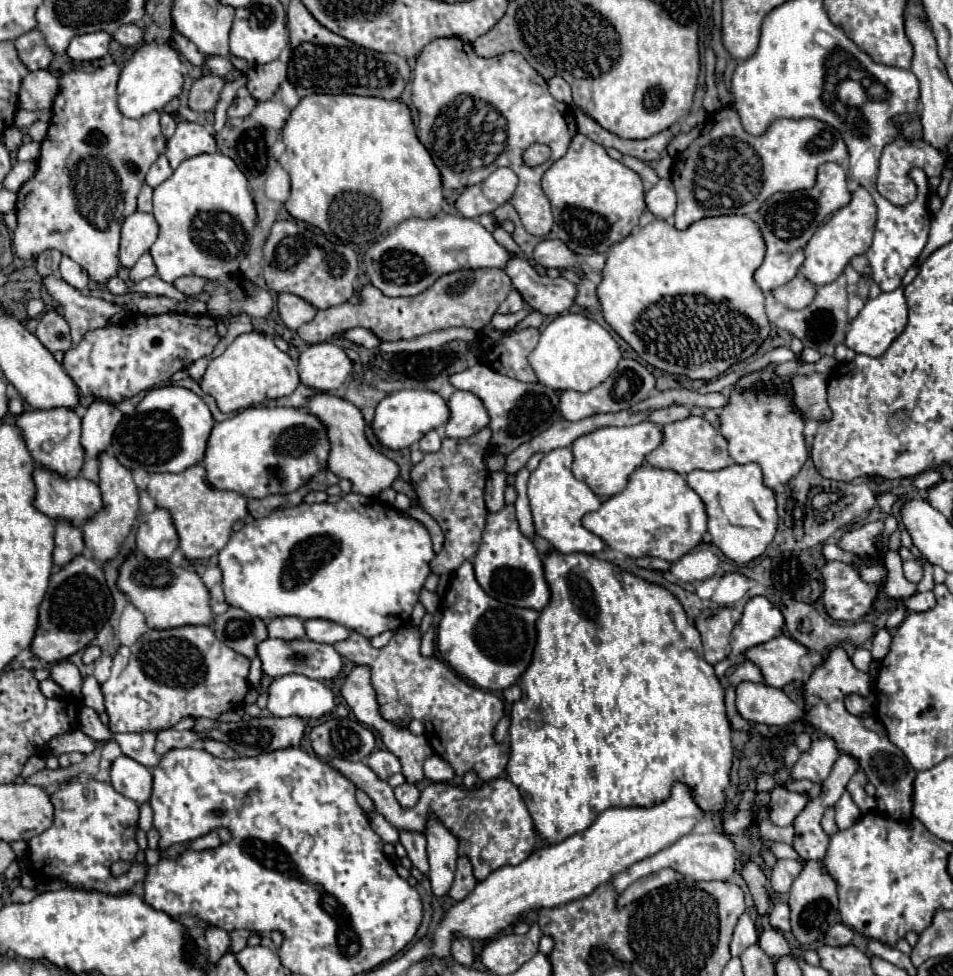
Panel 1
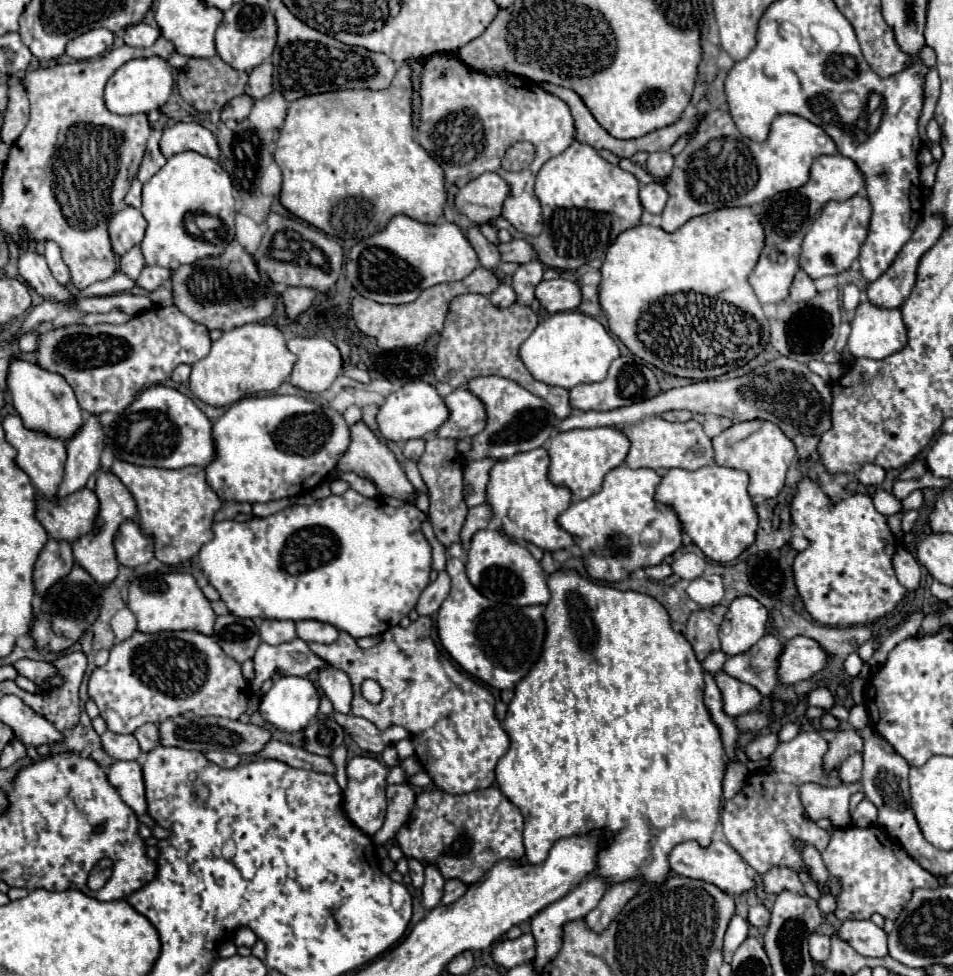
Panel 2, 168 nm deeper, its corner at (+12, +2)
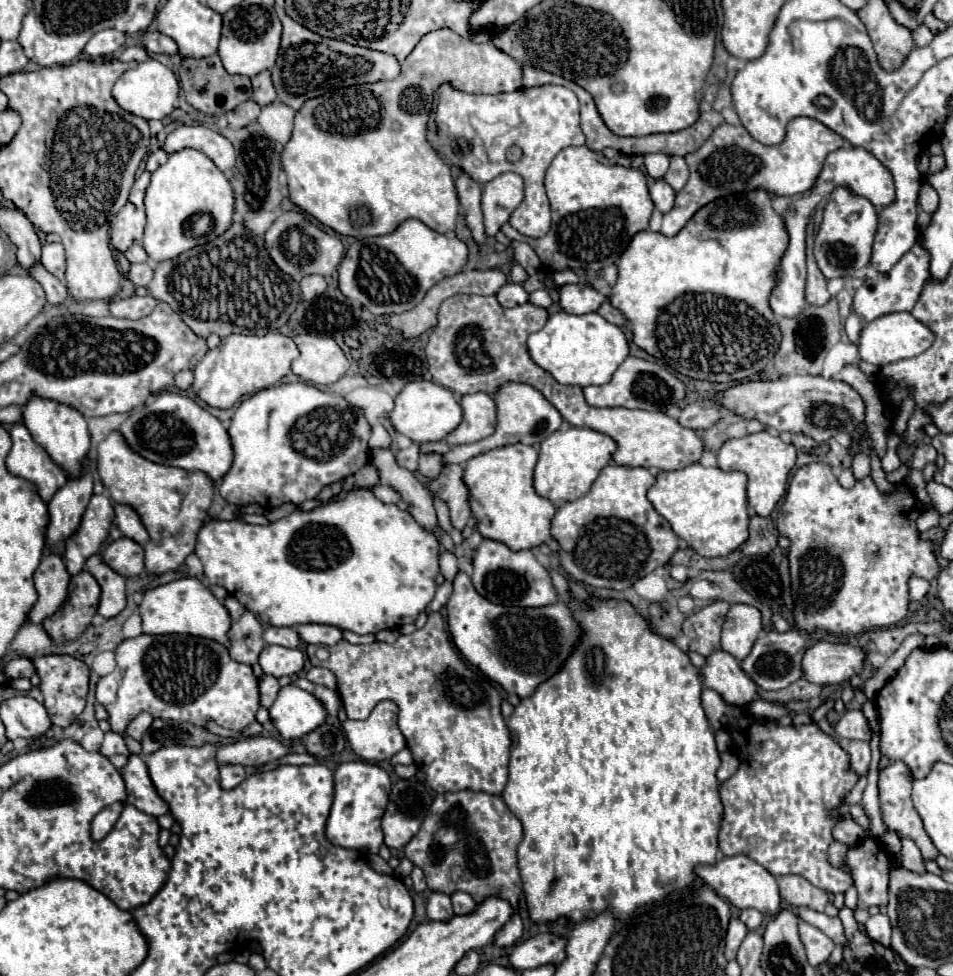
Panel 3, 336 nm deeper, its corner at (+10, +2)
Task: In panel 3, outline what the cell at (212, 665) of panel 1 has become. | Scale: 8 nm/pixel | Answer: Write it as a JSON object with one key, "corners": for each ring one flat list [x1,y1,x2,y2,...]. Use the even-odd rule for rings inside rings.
{"corners":[[147,636,123,640,115,650,117,666,97,682,97,702,109,714,111,730,125,734,129,722,139,712,149,712,161,720,183,720,203,726,207,718,219,726,241,732,255,722,259,708,259,688,251,666,229,658,225,646,215,640,195,636]]}

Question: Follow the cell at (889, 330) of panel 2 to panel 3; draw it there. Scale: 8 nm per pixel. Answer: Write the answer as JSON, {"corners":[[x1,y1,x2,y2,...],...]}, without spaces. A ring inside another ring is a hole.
{"corners":[[893,312,893,314,883,314,875,318,873,322,867,322,861,330,859,338,859,354,865,362,875,364,875,366,885,366,895,360,903,358,913,358,921,352,925,352,933,342,933,332,923,326,919,320,915,320,909,312]]}

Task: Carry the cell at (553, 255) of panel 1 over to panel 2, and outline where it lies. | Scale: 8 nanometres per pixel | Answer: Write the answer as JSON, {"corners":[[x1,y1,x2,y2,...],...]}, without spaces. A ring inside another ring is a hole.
{"corners":[[511,240,507,244,499,244,497,246,499,254,501,254,501,262,517,262,517,264,525,264,533,258,537,258,537,254,533,252,533,248,525,242,525,240]]}

